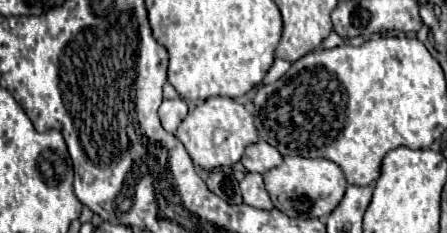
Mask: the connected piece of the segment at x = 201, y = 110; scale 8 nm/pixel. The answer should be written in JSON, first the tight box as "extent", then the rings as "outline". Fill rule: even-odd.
{"extent":[175,96,257,172],"outline":[[[221,96],[207,98],[203,104],[195,106],[187,114],[187,118],[181,122],[175,136],[183,142],[193,164],[207,172],[215,168],[223,168],[223,166],[233,166],[235,162],[241,160],[245,148],[257,142],[257,130],[253,124],[253,116],[243,108],[243,104],[231,98],[221,98]],[[211,134],[213,134],[213,140],[211,140]]]}

